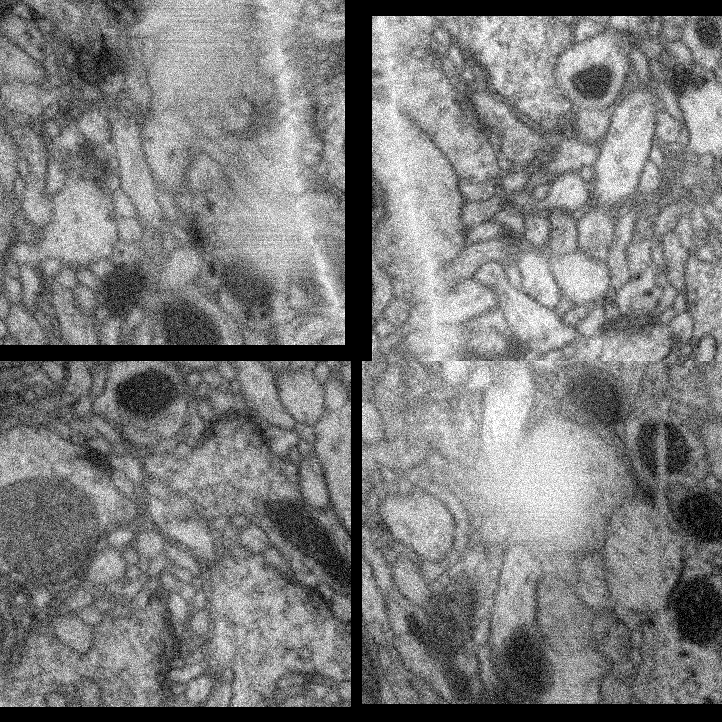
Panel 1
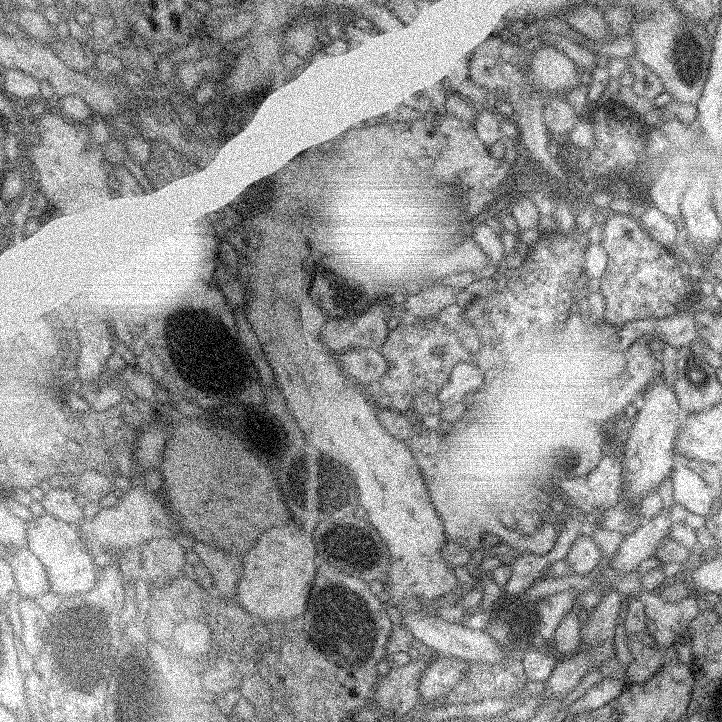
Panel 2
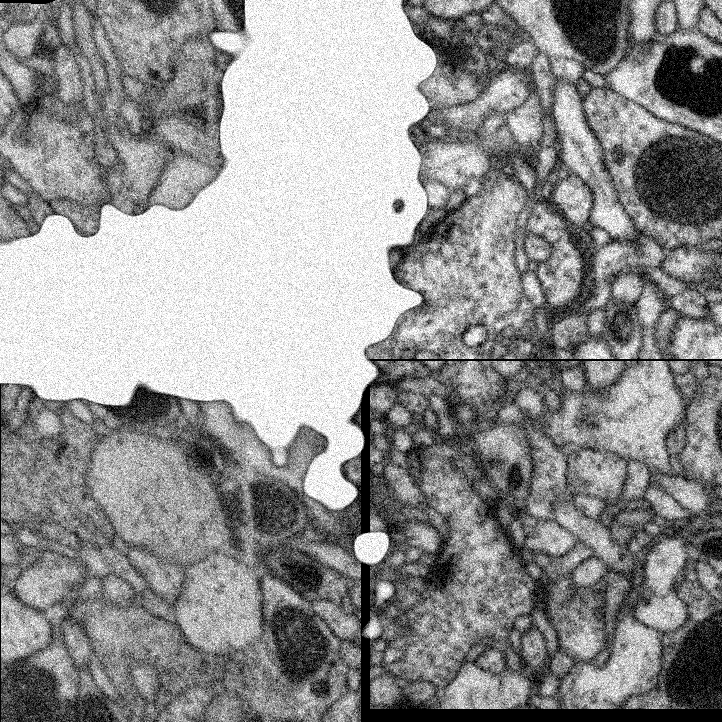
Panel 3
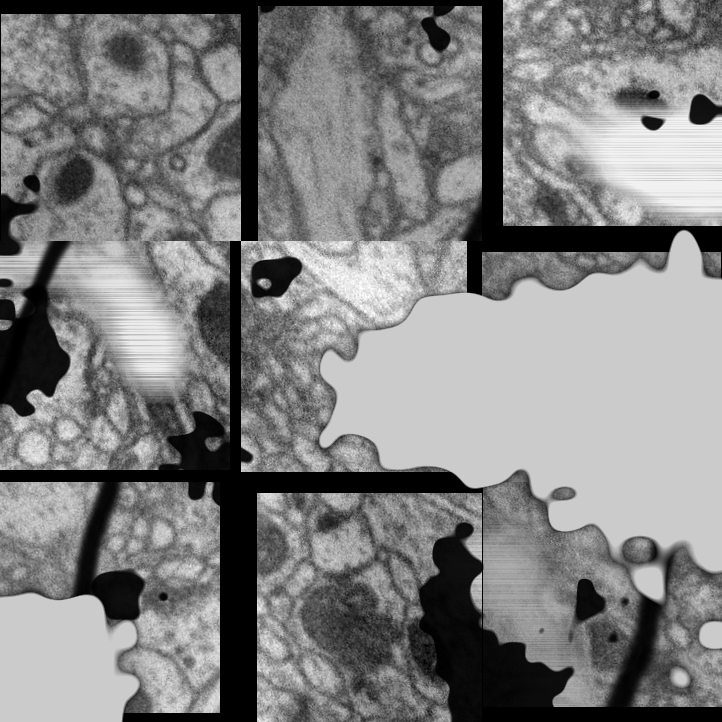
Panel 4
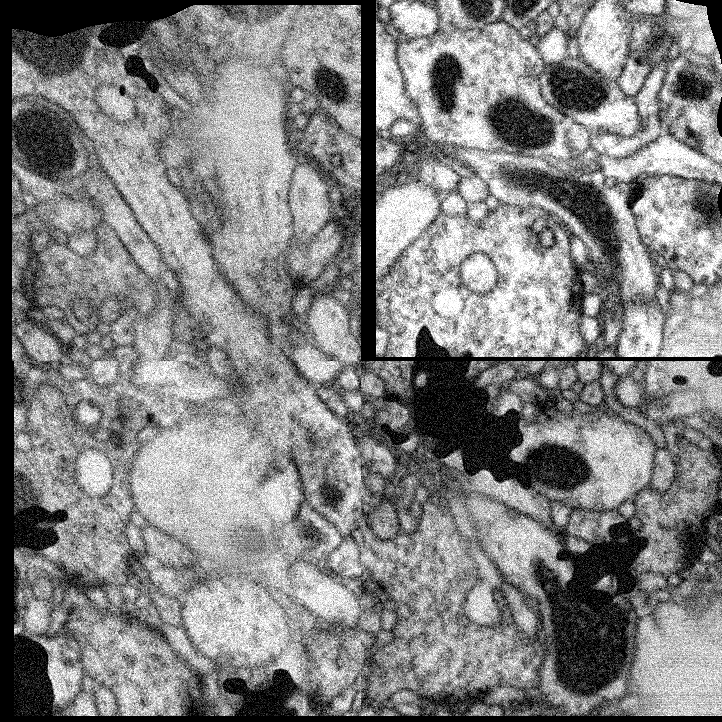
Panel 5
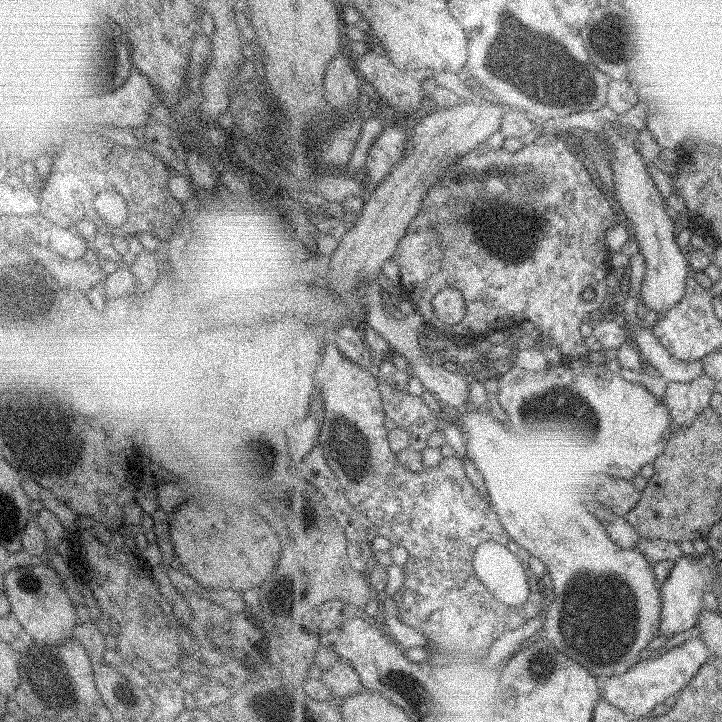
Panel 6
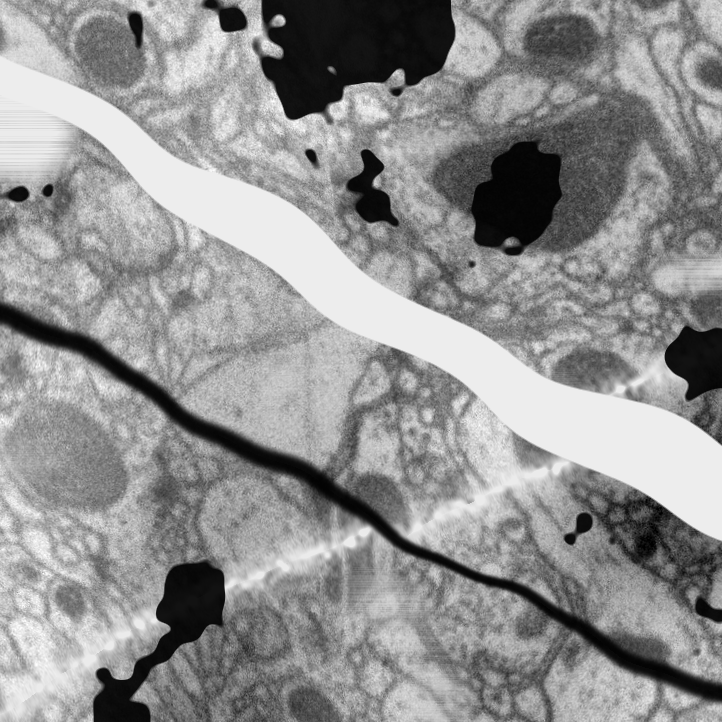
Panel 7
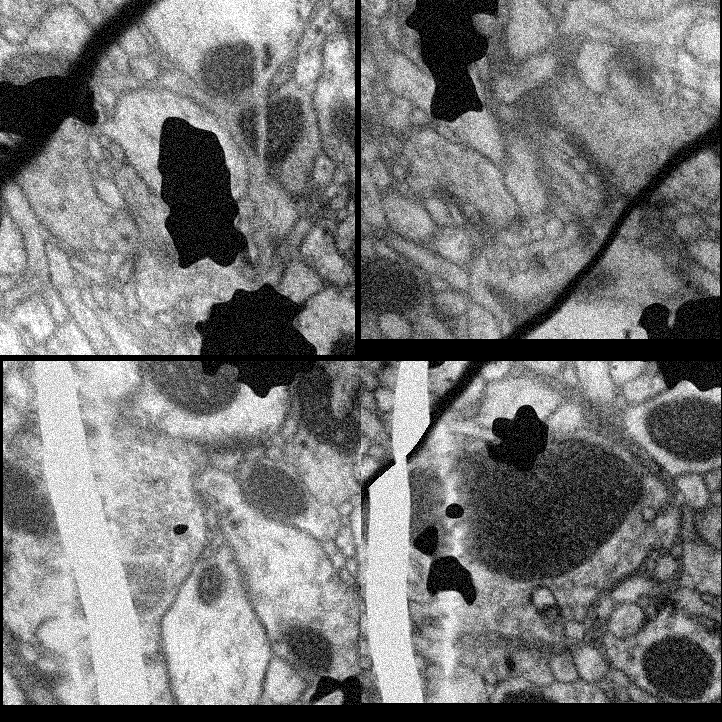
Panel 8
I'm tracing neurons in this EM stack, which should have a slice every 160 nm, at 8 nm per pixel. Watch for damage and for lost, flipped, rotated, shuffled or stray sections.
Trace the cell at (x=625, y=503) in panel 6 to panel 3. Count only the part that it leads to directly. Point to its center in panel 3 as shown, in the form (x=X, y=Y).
(x=601, y=474)

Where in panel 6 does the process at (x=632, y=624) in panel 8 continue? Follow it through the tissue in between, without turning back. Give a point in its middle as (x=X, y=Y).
(x=675, y=371)

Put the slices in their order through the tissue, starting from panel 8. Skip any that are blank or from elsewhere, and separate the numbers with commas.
8, 7, 6, 5, 4, 3, 2, 1

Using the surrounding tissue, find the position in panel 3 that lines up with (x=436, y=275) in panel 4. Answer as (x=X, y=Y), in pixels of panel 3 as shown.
(x=104, y=140)

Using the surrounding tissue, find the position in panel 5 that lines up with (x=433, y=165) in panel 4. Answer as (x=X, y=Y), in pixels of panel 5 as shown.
(x=347, y=281)

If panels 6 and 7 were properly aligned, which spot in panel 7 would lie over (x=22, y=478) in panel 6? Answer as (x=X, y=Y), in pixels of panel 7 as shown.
(x=47, y=506)

